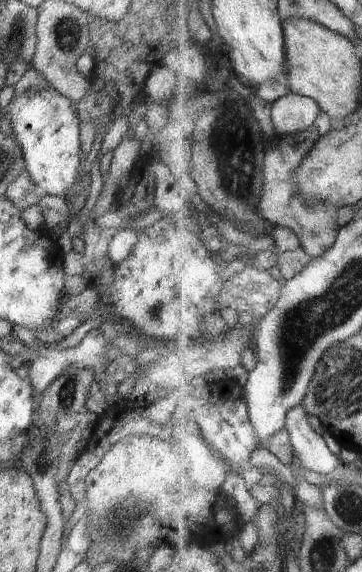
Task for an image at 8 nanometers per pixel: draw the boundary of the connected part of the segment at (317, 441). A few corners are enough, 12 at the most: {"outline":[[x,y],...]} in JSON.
{"outline":[[305,405],[288,414],[295,454],[326,480],[345,459],[331,452]]}

